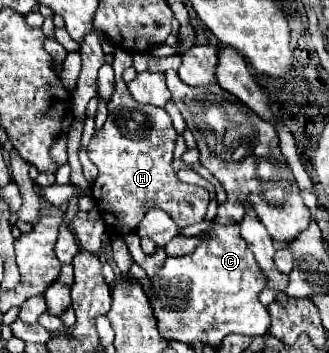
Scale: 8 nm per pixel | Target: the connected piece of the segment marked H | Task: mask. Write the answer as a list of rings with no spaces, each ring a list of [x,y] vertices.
[[[116,75],[116,91],[112,95],[112,101],[108,103],[108,119],[106,119],[104,127],[90,139],[90,145],[86,149],[90,161],[98,167],[98,177],[94,179],[90,191],[92,191],[94,203],[100,211],[104,225],[110,229],[112,235],[124,237],[124,235],[136,231],[136,225],[140,225],[140,221],[144,219],[144,213],[152,207],[164,209],[178,227],[186,227],[186,225],[204,221],[206,207],[210,201],[208,191],[202,187],[178,181],[176,171],[172,169],[174,141],[176,141],[176,131],[172,127],[168,113],[160,107],[140,105],[138,101],[134,101],[128,87],[124,85],[122,75]]]

